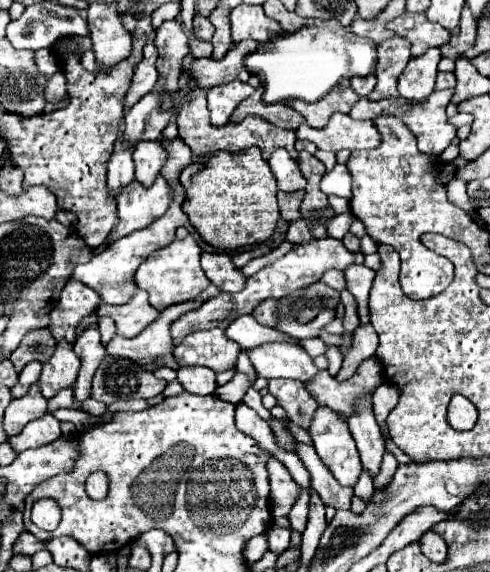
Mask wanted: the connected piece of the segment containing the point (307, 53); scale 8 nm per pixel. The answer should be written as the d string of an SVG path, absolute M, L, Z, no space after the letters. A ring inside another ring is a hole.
M333 18L317 26L305 26L289 36L271 38L245 58L245 66L261 78L265 102L317 102L341 80L373 74L377 70L377 46L369 38L349 34L349 30Z

